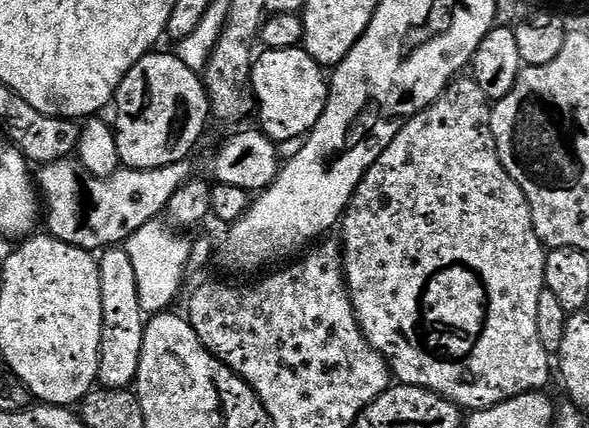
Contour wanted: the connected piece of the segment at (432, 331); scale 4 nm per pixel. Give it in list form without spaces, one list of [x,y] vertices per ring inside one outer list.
[[[460,77],[448,84],[446,90],[436,98],[436,101],[429,105],[424,111],[419,111],[417,115],[413,115],[401,126],[400,132],[394,137],[394,141],[390,141],[390,145],[374,161],[374,165],[370,165],[370,169],[362,177],[362,181],[356,186],[355,192],[352,195],[352,200],[345,207],[345,212],[341,216],[340,230],[342,229],[342,273],[345,277],[345,284],[348,289],[349,299],[352,303],[352,310],[355,313],[356,321],[363,333],[364,338],[380,355],[383,355],[389,363],[389,370],[393,378],[401,386],[409,387],[424,387],[427,391],[437,391],[444,399],[449,399],[450,402],[456,404],[461,409],[467,409],[469,412],[476,410],[486,410],[499,403],[505,402],[516,395],[526,394],[529,391],[540,391],[547,388],[548,383],[548,359],[550,353],[542,345],[542,341],[538,337],[537,317],[538,317],[538,297],[546,290],[544,286],[544,261],[546,258],[546,248],[541,243],[540,238],[536,235],[536,230],[532,224],[532,210],[526,201],[526,197],[522,193],[522,189],[509,177],[506,169],[501,165],[500,159],[496,155],[495,146],[490,142],[490,118],[488,119],[488,107],[485,95],[479,85],[476,84],[472,77]]]

